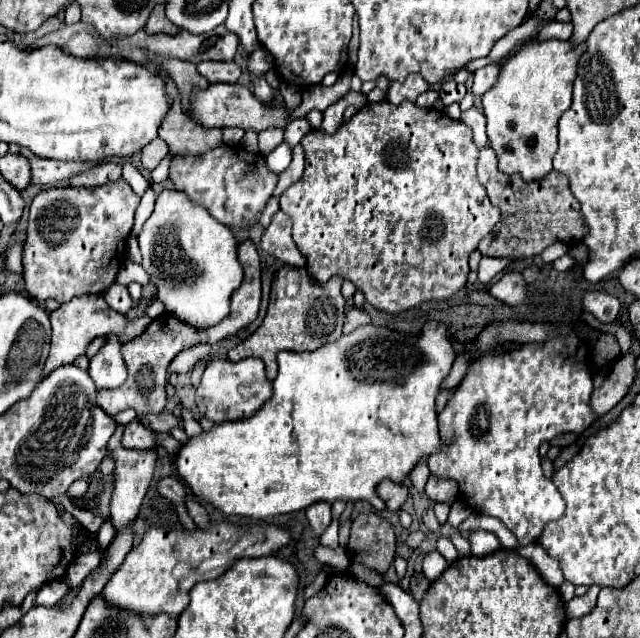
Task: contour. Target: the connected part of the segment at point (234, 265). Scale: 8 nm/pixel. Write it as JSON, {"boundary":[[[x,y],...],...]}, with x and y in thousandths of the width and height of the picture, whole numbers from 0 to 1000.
{"boundary":[[[253,298],[244,310],[241,332],[222,354],[216,370],[222,417],[238,433],[238,442],[247,448],[247,470],[259,476],[259,489],[278,495],[284,505],[300,508],[303,514],[328,514],[341,508],[359,489],[359,464],[378,442],[378,417],[369,404],[369,376],[356,354],[341,348],[325,335],[322,326],[297,317],[297,310],[278,298]]]}

